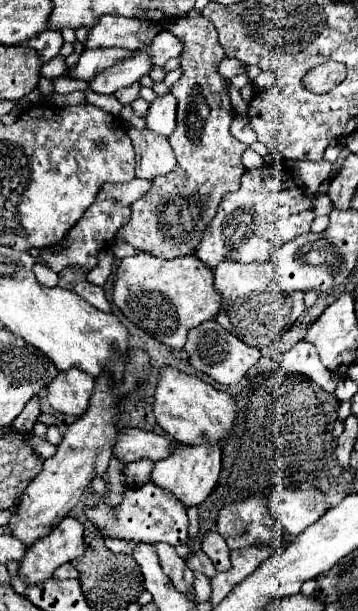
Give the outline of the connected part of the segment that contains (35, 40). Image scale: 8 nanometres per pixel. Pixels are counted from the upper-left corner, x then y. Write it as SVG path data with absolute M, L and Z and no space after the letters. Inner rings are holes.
M45 29L37 37L31 37L27 41L27 45L37 49L37 53L41 53L41 57L43 57L43 63L47 63L49 59L53 59L59 53L59 49L63 45L63 37L61 37L59 31Z

